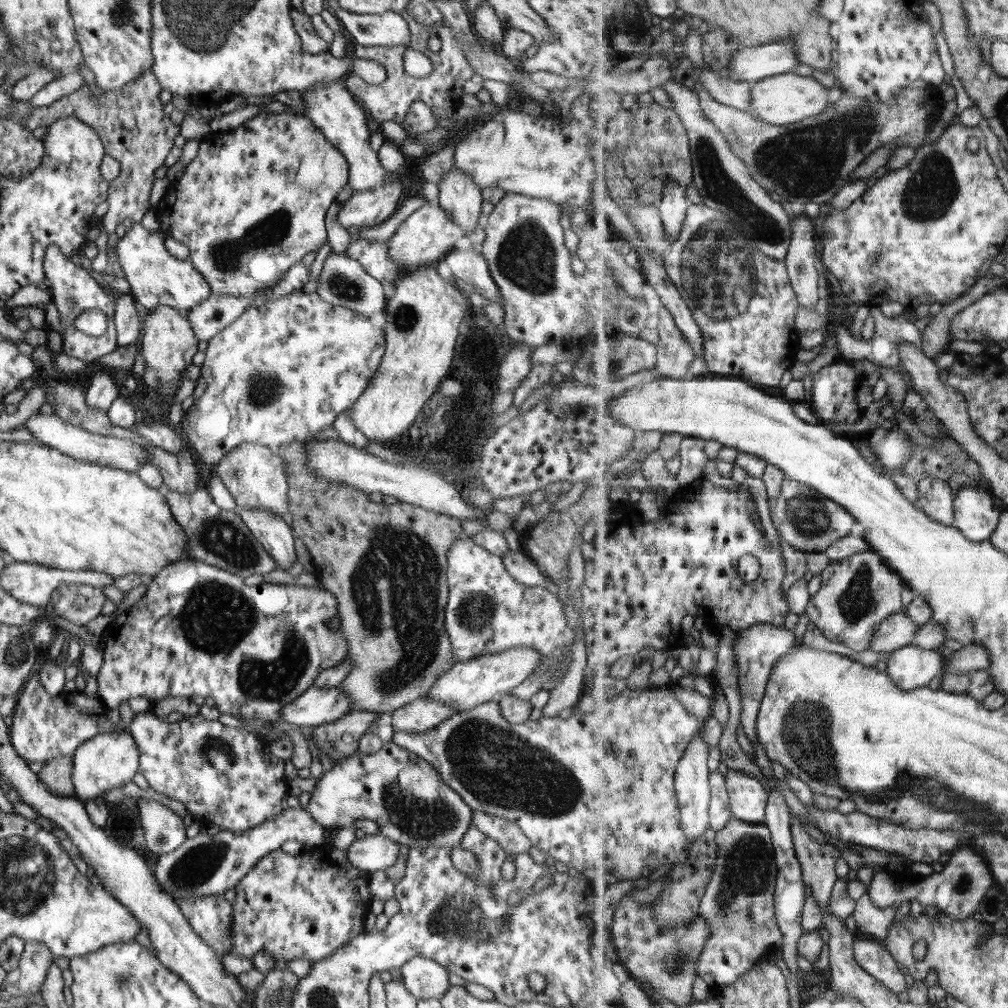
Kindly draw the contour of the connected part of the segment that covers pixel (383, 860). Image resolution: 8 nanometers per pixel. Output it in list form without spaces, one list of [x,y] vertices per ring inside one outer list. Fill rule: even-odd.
[[[368,835],[362,840],[356,840],[350,848],[346,848],[346,855],[352,865],[366,871],[378,872],[386,870],[396,864],[400,857],[400,843],[396,843],[383,835]]]

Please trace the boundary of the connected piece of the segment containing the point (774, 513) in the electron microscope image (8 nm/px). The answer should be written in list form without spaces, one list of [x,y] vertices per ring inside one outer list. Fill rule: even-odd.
[[[789,477],[782,496],[771,508],[771,516],[783,539],[805,551],[826,551],[840,538],[860,530],[858,517],[846,506],[832,500],[817,488]]]

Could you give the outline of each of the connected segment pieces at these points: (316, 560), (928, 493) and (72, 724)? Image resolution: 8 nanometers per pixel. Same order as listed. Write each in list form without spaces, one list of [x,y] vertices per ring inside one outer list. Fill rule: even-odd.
[[[293,440],[283,444],[276,449],[277,453],[283,459],[285,467],[285,475],[288,480],[288,512],[292,514],[292,528],[296,530],[298,538],[306,544],[313,564],[320,568],[320,582],[322,586],[330,591],[336,599],[338,599],[338,617],[340,617],[340,629],[344,633],[344,637],[348,639],[348,654],[346,658],[352,661],[352,670],[348,672],[348,676],[342,680],[342,683],[336,687],[342,689],[349,698],[353,700],[353,710],[370,711],[374,713],[391,714],[397,708],[414,703],[416,700],[425,699],[429,691],[437,684],[436,680],[448,672],[456,659],[452,653],[452,645],[450,637],[446,633],[445,627],[445,608],[449,598],[449,590],[447,583],[447,554],[452,547],[452,543],[463,537],[461,521],[458,518],[452,518],[448,514],[434,512],[434,510],[424,509],[408,502],[397,501],[392,505],[386,503],[376,503],[368,498],[369,494],[362,490],[357,490],[348,483],[342,481],[332,481],[320,475],[316,475],[316,471],[312,466],[306,465],[306,443],[308,441]]]
[[[924,477],[919,485],[920,507],[936,519],[954,525],[956,522],[956,497],[948,480]]]
[[[37,672],[32,674],[32,678],[26,681],[18,694],[16,706],[9,718],[9,738],[16,753],[28,763],[35,761],[46,763],[54,758],[73,756],[78,746],[91,740],[94,736],[104,732],[116,732],[116,728],[119,726],[115,726],[115,728],[112,726],[107,718],[108,711],[106,704],[102,703],[99,697],[89,697],[82,692],[63,693],[59,697],[49,696],[42,687]]]

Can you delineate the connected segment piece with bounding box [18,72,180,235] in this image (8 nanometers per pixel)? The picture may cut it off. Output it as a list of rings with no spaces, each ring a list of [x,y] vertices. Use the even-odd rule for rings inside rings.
[[[146,72],[130,82],[126,82],[122,88],[116,90],[106,90],[102,88],[103,92],[95,95],[91,92],[90,86],[84,80],[84,86],[78,92],[72,92],[68,96],[62,96],[60,100],[56,100],[50,106],[44,106],[32,111],[32,114],[26,115],[18,119],[22,128],[34,130],[35,128],[44,128],[52,124],[58,119],[64,117],[74,117],[81,120],[84,124],[91,126],[96,134],[100,137],[104,150],[112,158],[115,158],[120,163],[120,174],[114,180],[108,181],[108,212],[102,218],[101,222],[106,229],[108,235],[116,234],[116,228],[119,224],[123,224],[124,220],[128,218],[134,224],[139,224],[142,218],[150,211],[153,210],[152,205],[148,202],[150,200],[150,192],[154,186],[155,172],[157,168],[165,164],[166,157],[172,146],[174,146],[174,138],[180,134],[180,125],[176,125],[170,117],[164,113],[164,103],[160,100],[162,88],[158,79],[152,72]]]

